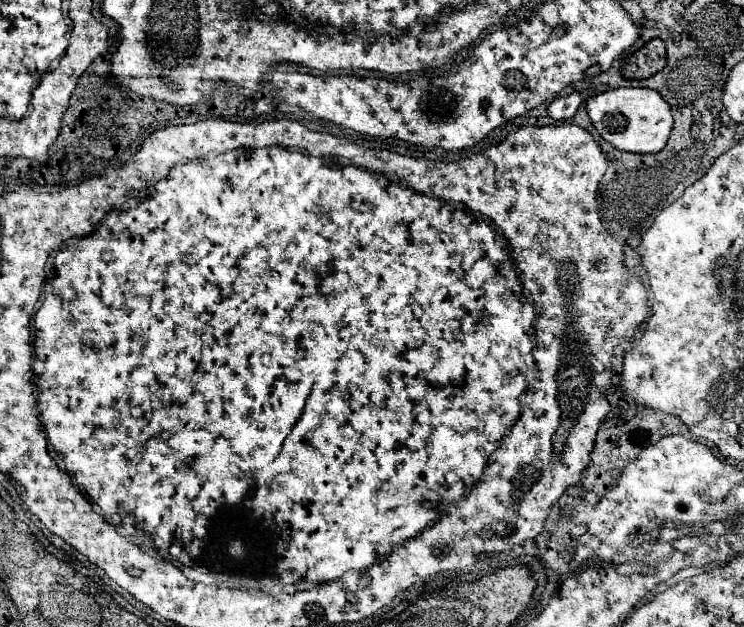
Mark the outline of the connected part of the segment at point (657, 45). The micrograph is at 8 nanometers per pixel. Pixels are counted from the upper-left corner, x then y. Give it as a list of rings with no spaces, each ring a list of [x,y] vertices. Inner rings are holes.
[[[652,39],[642,49],[638,49],[624,65],[622,65],[622,77],[632,79],[648,79],[656,75],[666,65],[666,49],[664,41]]]

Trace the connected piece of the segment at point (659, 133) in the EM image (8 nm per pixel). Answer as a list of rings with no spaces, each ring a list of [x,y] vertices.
[[[620,87],[604,91],[586,101],[586,113],[592,119],[596,131],[620,151],[628,153],[658,153],[664,149],[668,135],[672,131],[670,105],[654,89],[634,89]]]

